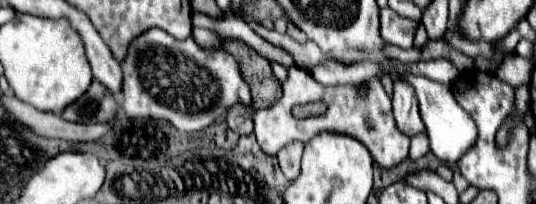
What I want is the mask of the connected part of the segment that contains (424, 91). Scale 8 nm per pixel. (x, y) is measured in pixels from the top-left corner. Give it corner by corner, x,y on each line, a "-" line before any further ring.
384,67
382,69
382,75
388,75
392,81
406,81
408,85
412,85
414,93
416,93
416,99
418,99
418,107
420,107
420,115
422,115
422,121
428,129
428,137
430,137
430,151
446,165
450,163
456,163
458,157
462,157
462,153
466,153
466,149
474,143
474,137
478,135
476,133
476,125
474,121
470,121
468,113
458,107
454,103
454,95
450,93
450,85
442,85
442,83
436,83
424,75
412,75
412,73
398,73
394,71
392,67

